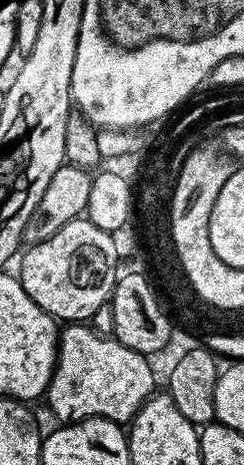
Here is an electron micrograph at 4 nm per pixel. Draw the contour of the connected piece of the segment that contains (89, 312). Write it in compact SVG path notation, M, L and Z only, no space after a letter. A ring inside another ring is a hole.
M88 218L68 222L52 238L29 245L21 253L21 260L22 269L17 269L16 275L28 298L58 322L93 321L96 310L110 303L120 275L113 235L100 230Z

